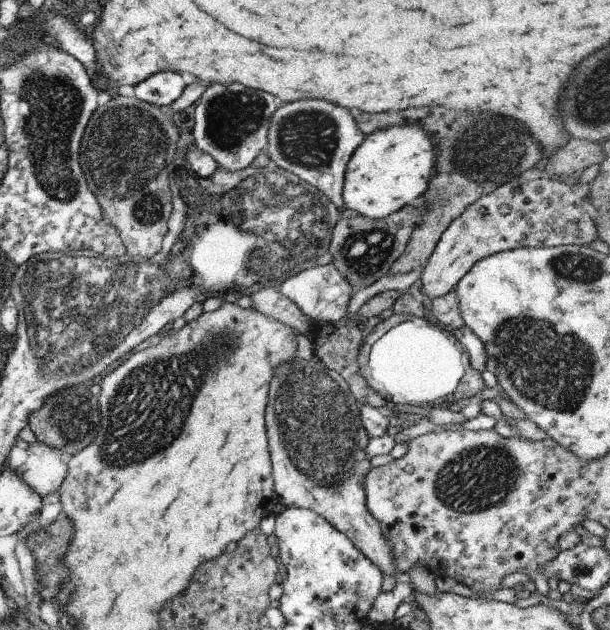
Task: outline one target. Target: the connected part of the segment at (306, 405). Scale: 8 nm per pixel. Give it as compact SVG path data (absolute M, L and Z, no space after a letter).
M315 355L308 361L296 357L272 371L267 399L264 423L273 488L279 503L286 508L308 508L314 511L341 531L372 565L378 567L380 573L395 578L392 545L382 535L378 521L366 509L363 477L370 471L370 463L364 449L369 437L360 421L359 405L344 379L336 370L326 369Z

